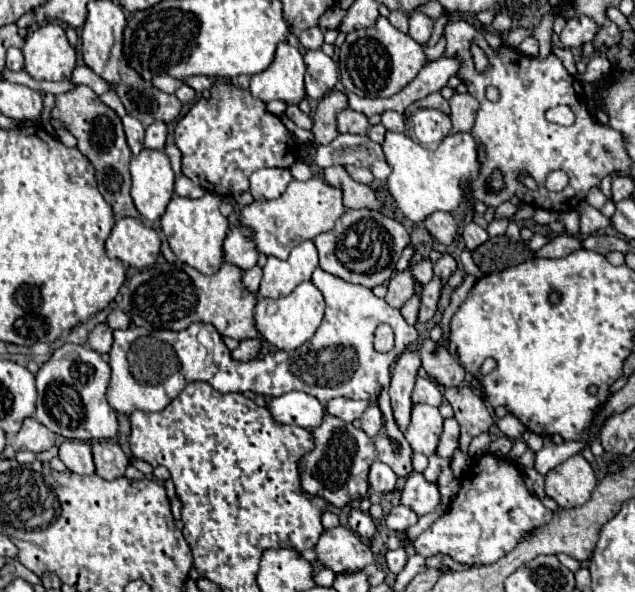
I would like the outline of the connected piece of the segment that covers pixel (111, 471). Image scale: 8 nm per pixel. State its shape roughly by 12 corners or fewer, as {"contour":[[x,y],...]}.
{"contour":[[109,440],[91,448],[97,476],[115,480],[125,474],[129,460]]}

